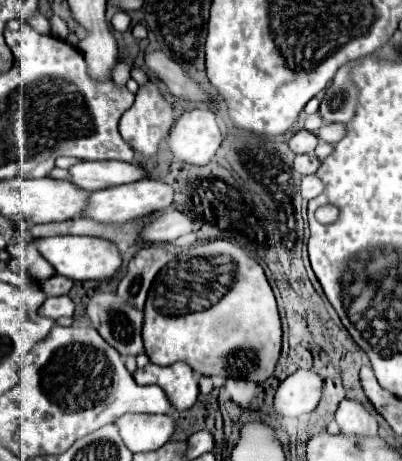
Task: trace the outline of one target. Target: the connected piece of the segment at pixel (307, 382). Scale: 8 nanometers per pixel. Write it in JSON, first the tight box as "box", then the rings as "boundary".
{"box":[274,369,322,417],"boundary":[[[298,369],[288,375],[276,395],[274,409],[280,417],[298,417],[312,413],[322,395],[322,379],[312,369]]]}

